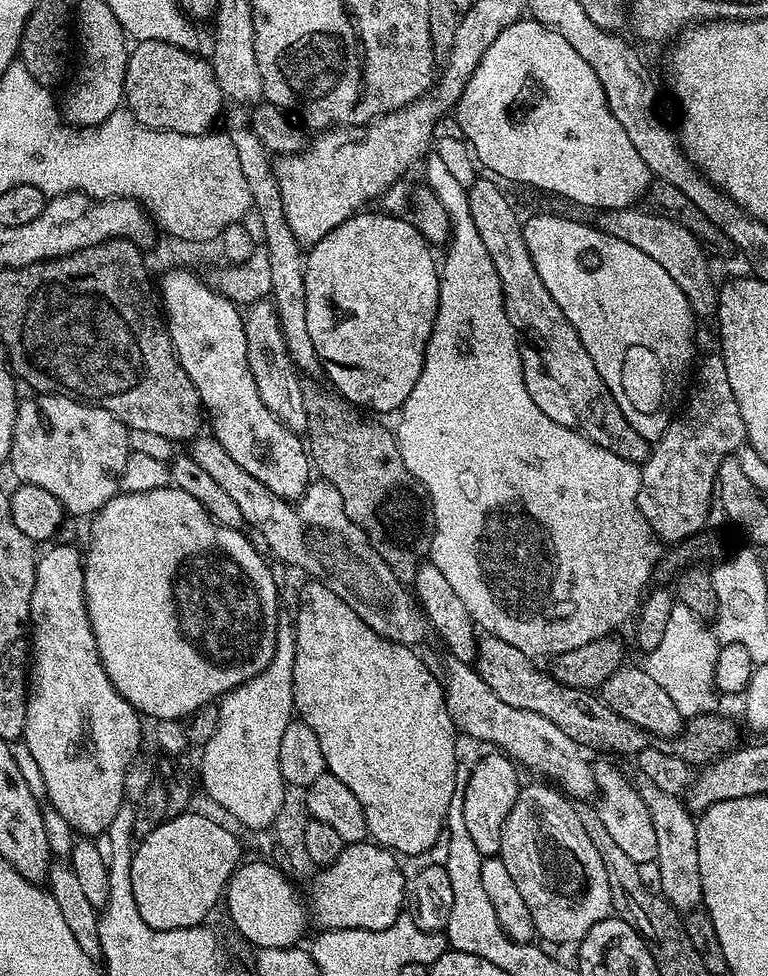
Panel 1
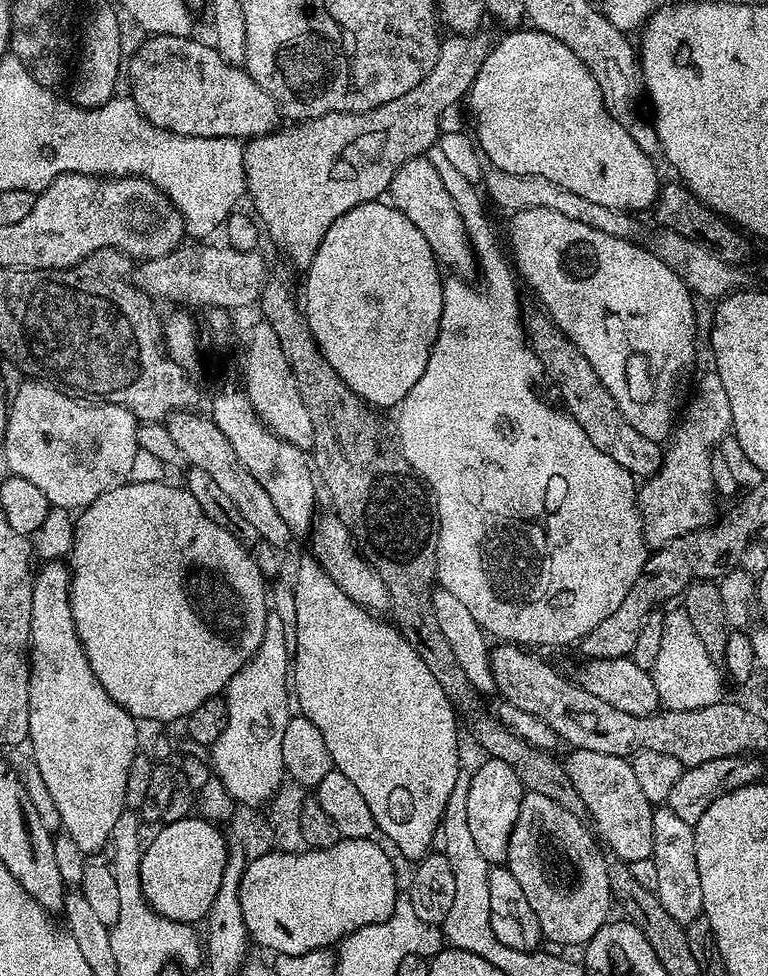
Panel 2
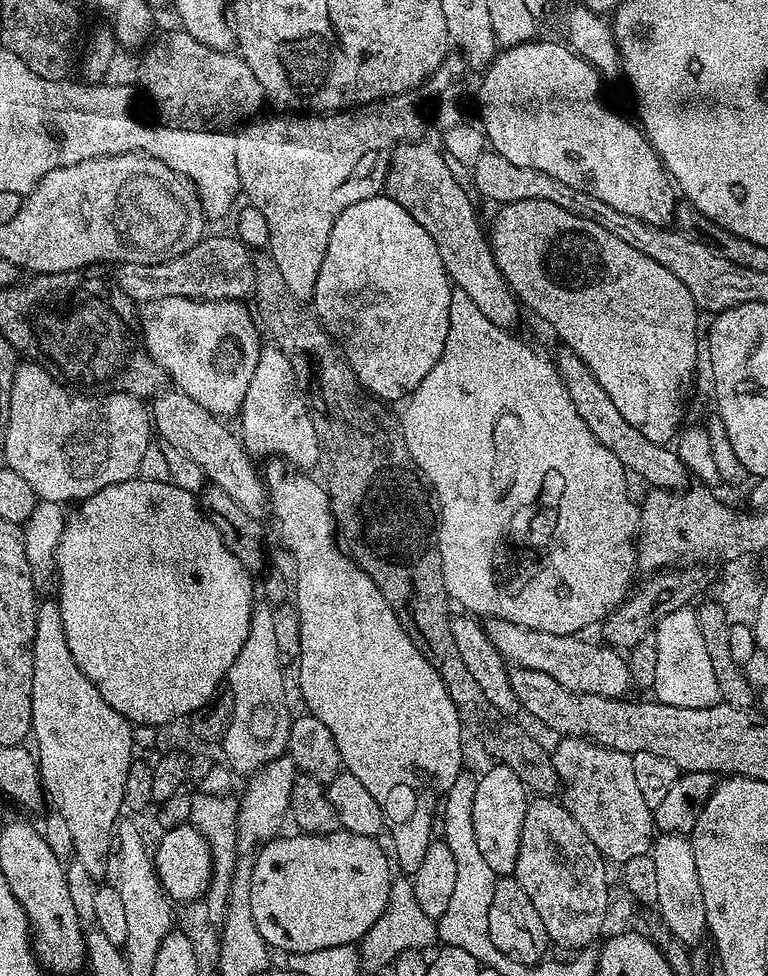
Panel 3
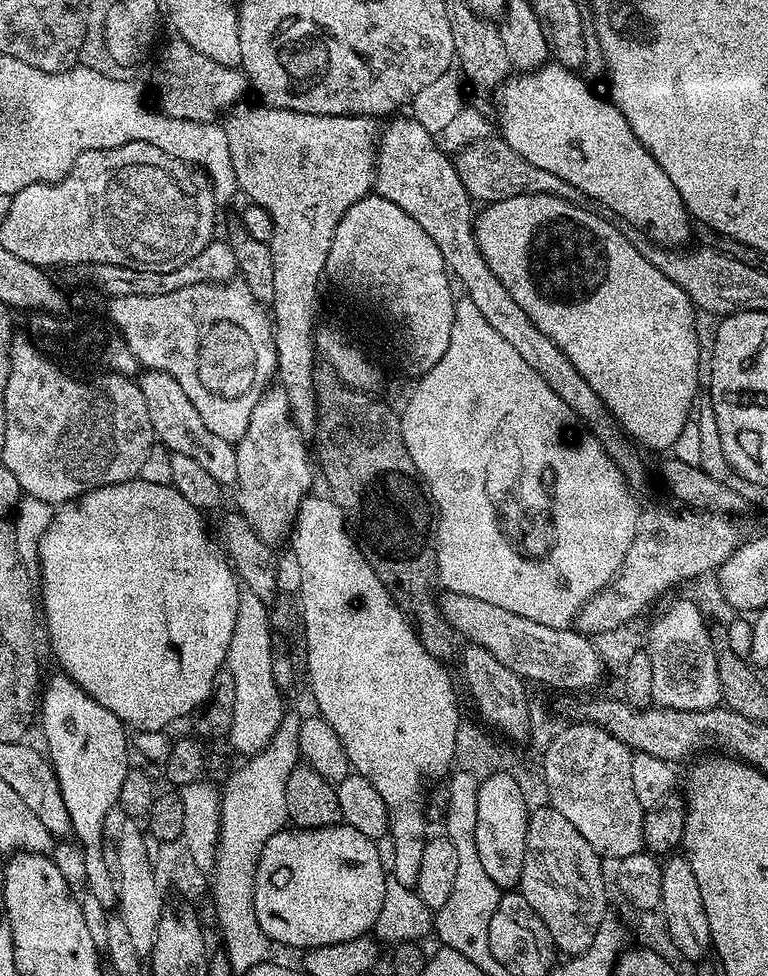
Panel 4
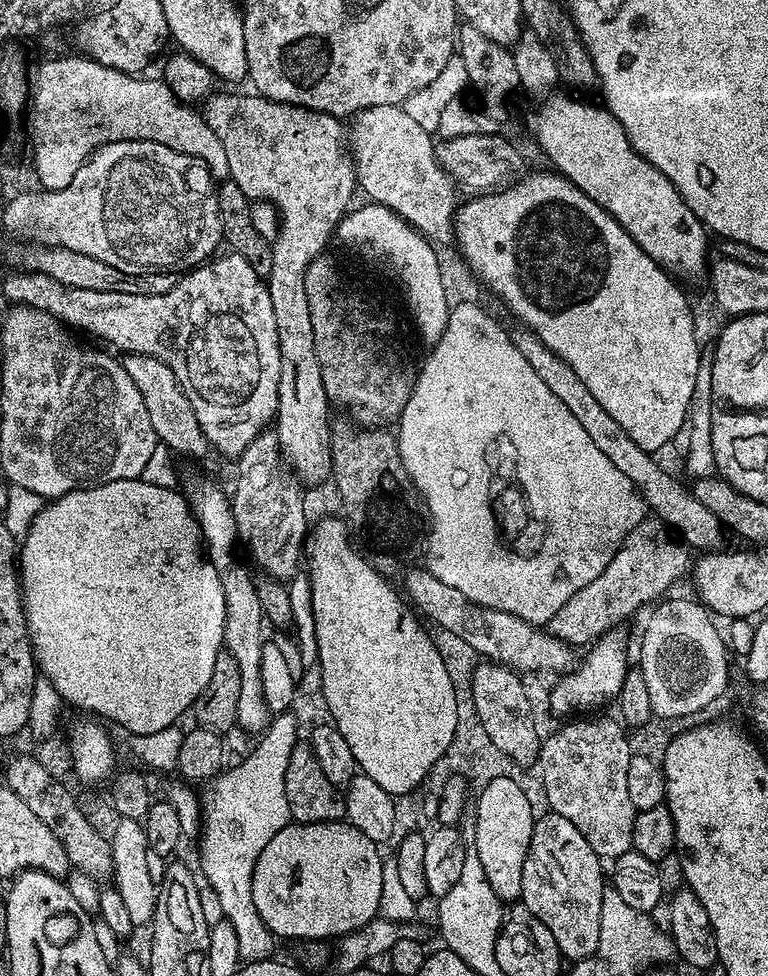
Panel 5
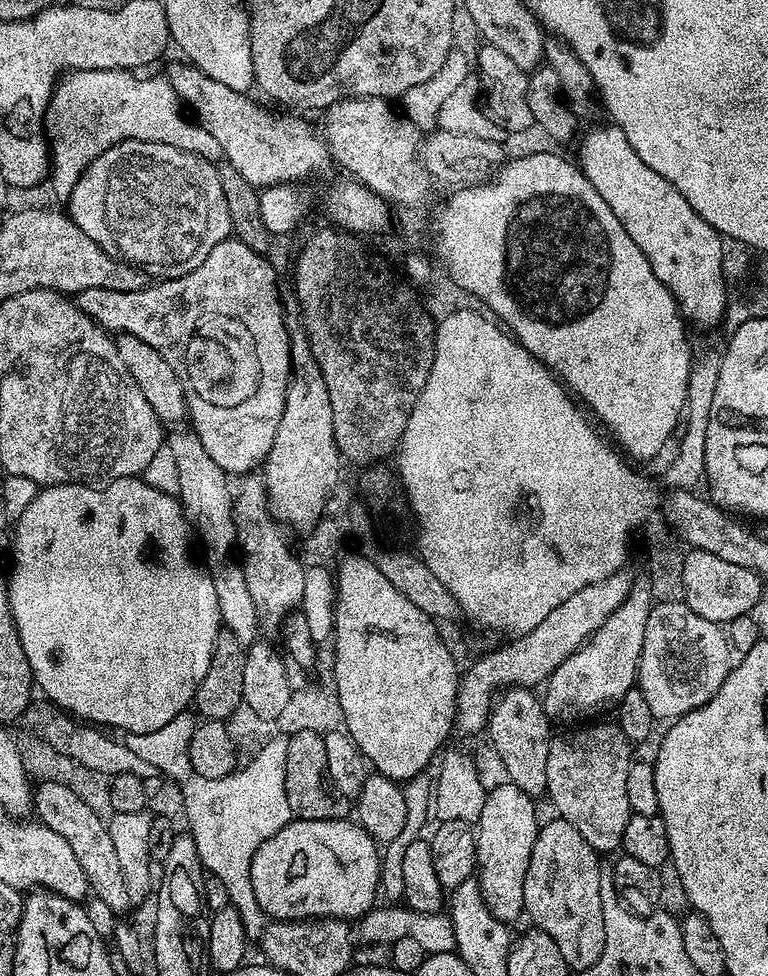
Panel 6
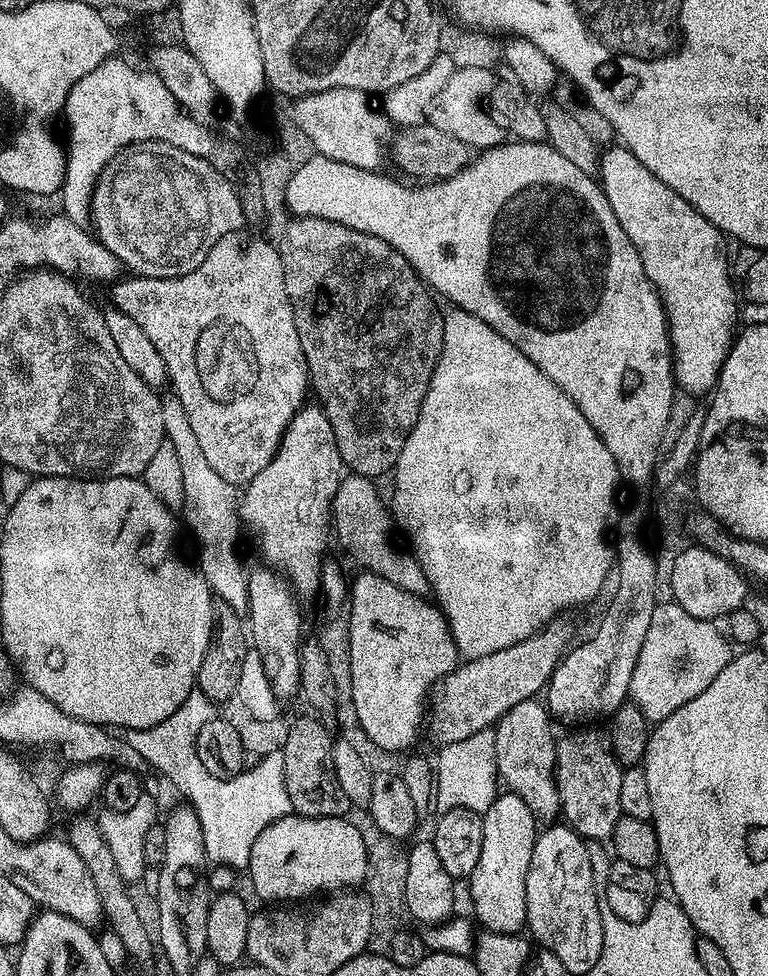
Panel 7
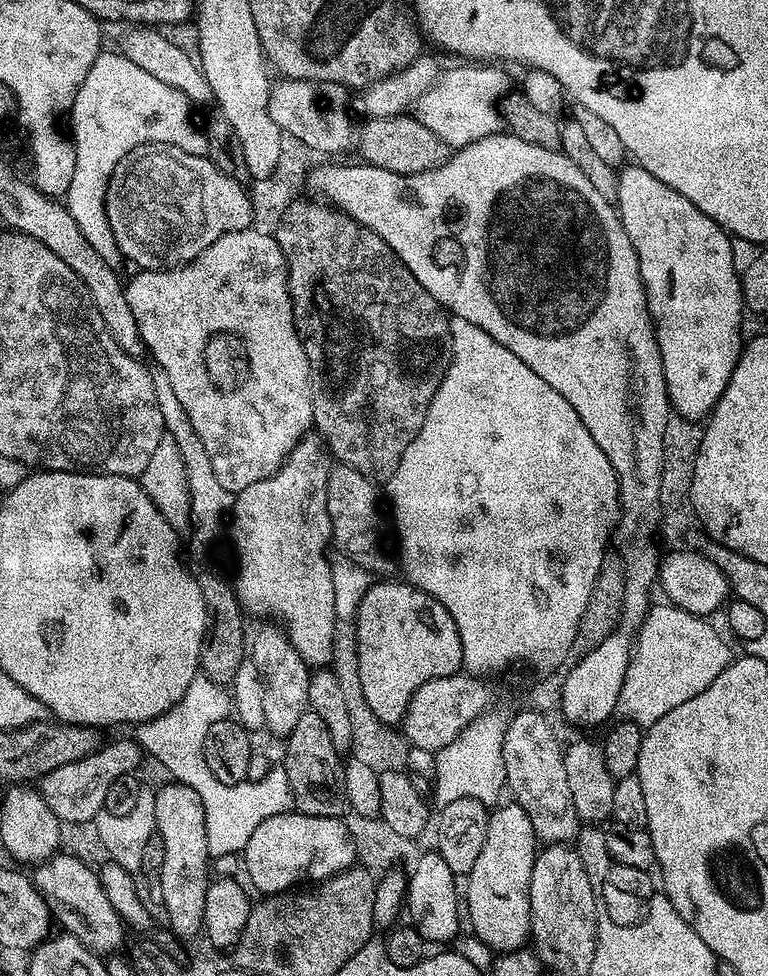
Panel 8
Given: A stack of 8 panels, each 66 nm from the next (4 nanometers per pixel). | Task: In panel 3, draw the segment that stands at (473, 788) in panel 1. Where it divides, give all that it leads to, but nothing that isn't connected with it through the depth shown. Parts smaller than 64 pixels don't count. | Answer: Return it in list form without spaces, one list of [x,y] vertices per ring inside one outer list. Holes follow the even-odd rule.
[[[493,763],[485,776],[481,775],[474,790],[474,835],[478,837],[478,850],[498,878],[508,878],[515,873],[518,846],[522,838],[522,822],[530,803],[530,792],[523,782],[502,763]]]

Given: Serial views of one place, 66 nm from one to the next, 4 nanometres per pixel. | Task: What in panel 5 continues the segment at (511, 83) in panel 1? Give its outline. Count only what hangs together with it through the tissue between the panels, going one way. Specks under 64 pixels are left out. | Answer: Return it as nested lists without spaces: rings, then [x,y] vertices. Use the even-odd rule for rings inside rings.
[[[555,96],[545,99],[541,103],[545,104],[528,120],[537,146],[553,164],[549,165],[606,209],[669,276],[684,281],[696,280],[701,275],[701,279],[710,264],[710,233],[694,210],[686,206],[670,178],[637,154],[628,132],[607,107]]]

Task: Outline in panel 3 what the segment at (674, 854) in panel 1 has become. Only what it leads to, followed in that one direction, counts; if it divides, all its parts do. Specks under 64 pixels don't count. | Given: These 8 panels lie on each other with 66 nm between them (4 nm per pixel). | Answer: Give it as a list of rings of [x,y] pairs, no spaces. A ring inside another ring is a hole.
[[[661,833],[655,837],[650,855],[657,867],[657,902],[668,924],[674,928],[673,936],[683,943],[700,941],[704,929],[704,894],[699,885],[691,841],[678,833]]]

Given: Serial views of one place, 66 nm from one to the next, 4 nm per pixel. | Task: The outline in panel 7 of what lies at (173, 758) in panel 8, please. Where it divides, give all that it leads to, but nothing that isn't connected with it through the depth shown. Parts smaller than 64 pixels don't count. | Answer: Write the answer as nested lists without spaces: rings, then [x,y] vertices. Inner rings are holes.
[[[194,690],[158,726],[138,728],[127,733],[126,739],[138,754],[142,754],[145,765],[156,772],[161,772],[182,795],[187,803],[198,814],[202,822],[202,842],[213,865],[225,864],[228,868],[247,869],[250,862],[250,850],[266,826],[278,822],[283,816],[292,812],[290,798],[286,794],[285,774],[283,773],[282,751],[261,757],[252,770],[243,769],[236,776],[227,779],[215,777],[207,772],[198,758],[196,743],[198,732],[206,722],[218,716],[217,705],[213,704],[206,694]]]

